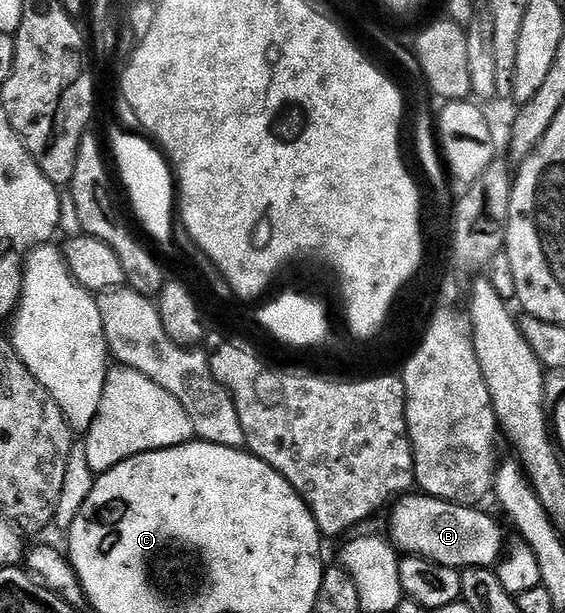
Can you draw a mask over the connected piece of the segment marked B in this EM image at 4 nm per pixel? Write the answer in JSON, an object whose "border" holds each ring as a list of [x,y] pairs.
{"border":[[[409,494],[399,497],[391,505],[391,512],[392,516],[387,517],[387,539],[393,548],[409,556],[421,556],[435,564],[463,570],[495,567],[505,553],[506,544],[504,548],[504,532],[501,526],[488,513],[482,511],[481,507],[446,502],[423,494]]]}

